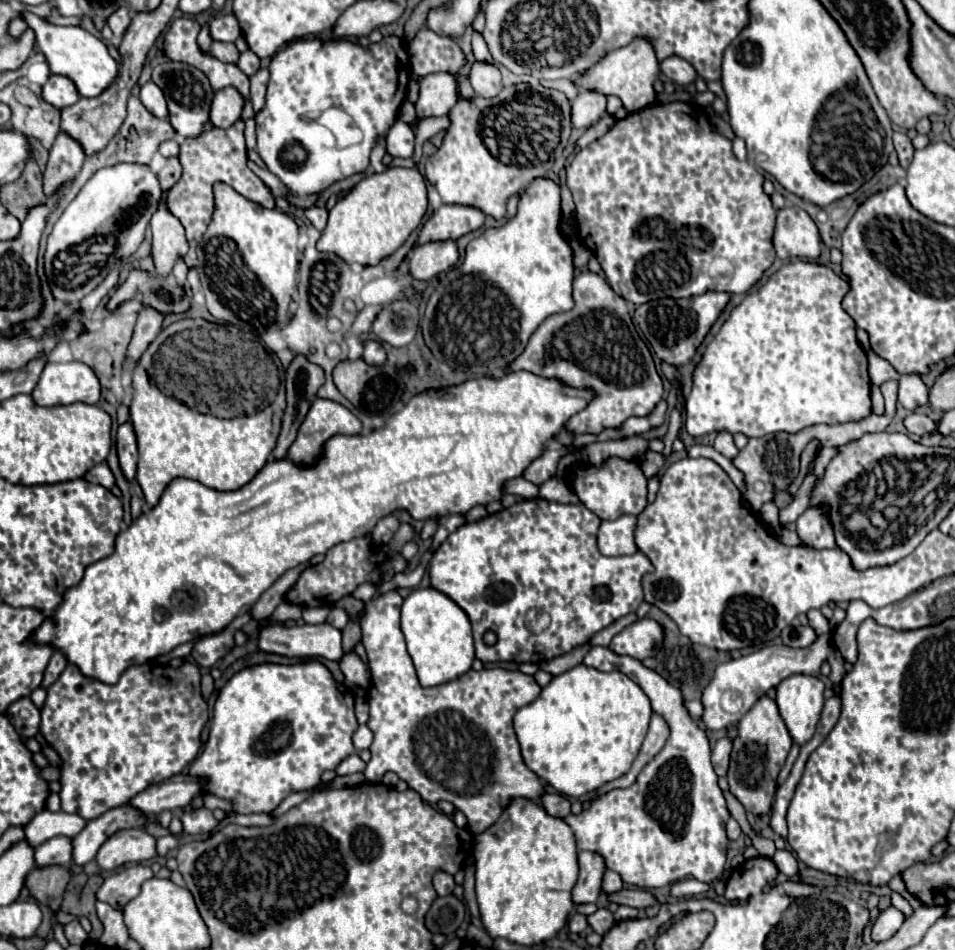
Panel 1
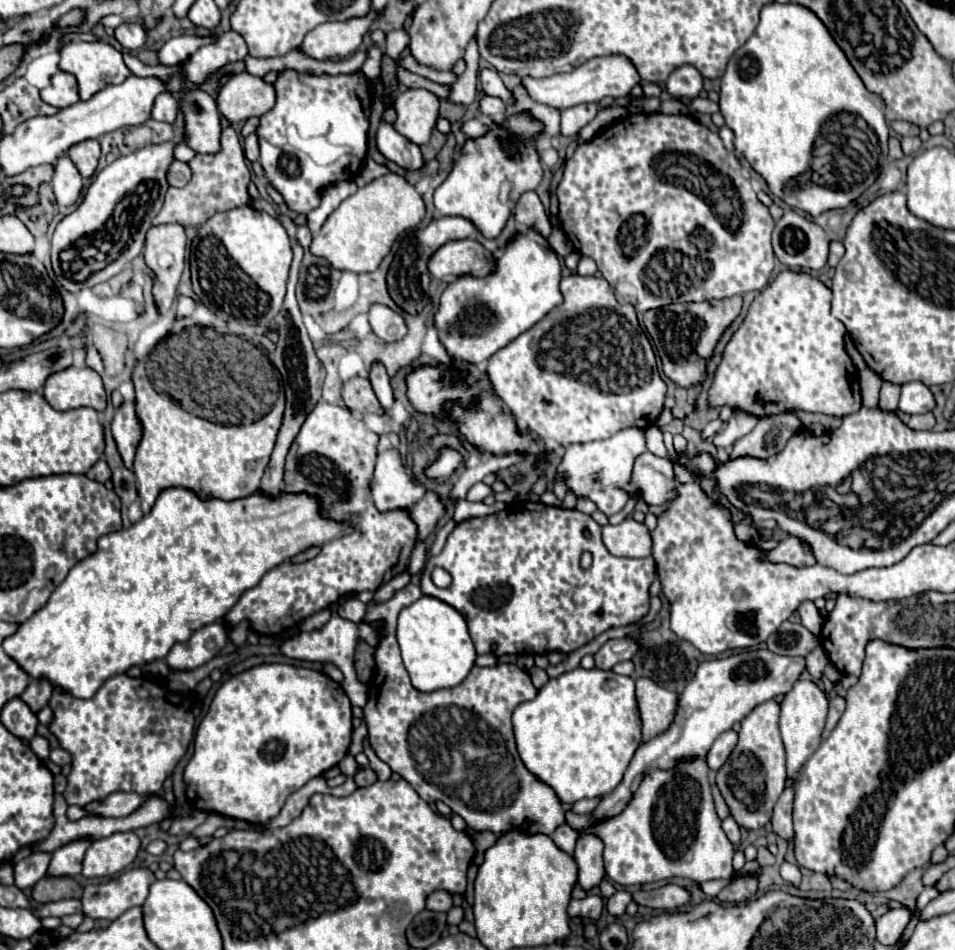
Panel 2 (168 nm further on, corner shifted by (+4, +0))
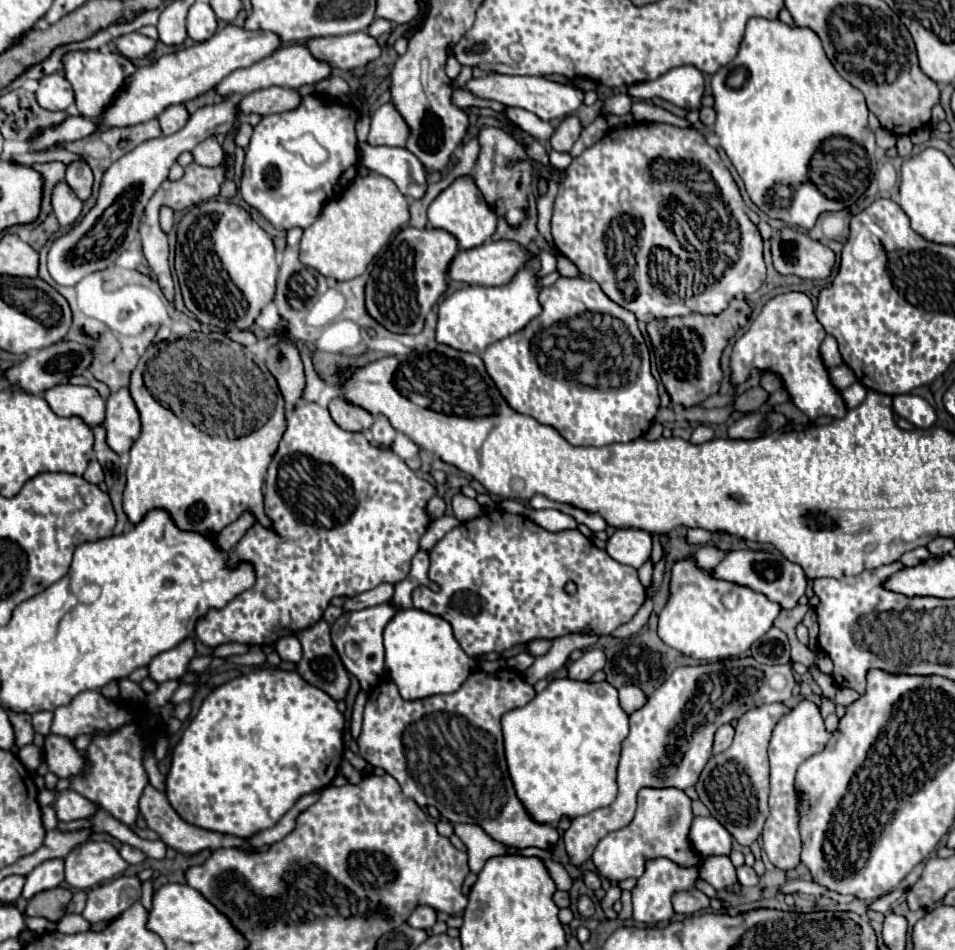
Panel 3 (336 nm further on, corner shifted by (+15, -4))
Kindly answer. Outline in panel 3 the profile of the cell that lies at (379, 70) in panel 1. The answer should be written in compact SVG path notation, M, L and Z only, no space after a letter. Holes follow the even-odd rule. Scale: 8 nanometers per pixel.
M305 95L297 111L263 117L253 131L249 147L245 149L245 165L239 185L241 197L275 229L307 229L319 217L323 205L341 195L357 175L357 117L359 115L353 107L329 105L323 99L317 99L317 95ZM303 135L311 135L327 149L329 157L325 163L309 163L301 157L301 153L291 153L285 147L289 141Z

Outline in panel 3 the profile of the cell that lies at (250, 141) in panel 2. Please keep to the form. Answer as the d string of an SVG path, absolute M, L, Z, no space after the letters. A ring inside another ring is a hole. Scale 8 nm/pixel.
M243 119L241 121L241 127L239 127L239 131L237 131L237 137L235 137L235 143L239 145L239 147L247 147L249 145L249 139L251 139L251 133L253 133L253 127L249 125L249 121L247 119Z

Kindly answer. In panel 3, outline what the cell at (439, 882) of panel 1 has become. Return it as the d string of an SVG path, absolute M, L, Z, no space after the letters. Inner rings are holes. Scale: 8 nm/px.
M417 907L417 909L411 913L411 917L407 919L407 923L409 923L411 927L415 927L415 929L425 929L425 931L429 931L435 921L437 921L437 915L435 915L435 911L433 911L431 907Z

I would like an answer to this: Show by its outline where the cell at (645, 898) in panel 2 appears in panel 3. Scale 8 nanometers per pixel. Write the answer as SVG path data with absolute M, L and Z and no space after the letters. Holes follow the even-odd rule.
M681 891L673 897L673 907L675 907L675 913L693 915L701 909L707 909L709 901L711 899L703 891Z

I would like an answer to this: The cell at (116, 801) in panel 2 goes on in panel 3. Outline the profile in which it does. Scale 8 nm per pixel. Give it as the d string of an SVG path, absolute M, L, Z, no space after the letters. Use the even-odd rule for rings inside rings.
M71 789L55 793L53 809L55 809L59 821L73 821L73 819L91 817L97 811L97 807L93 807L93 803L89 803L89 799L85 799L83 795L79 795Z

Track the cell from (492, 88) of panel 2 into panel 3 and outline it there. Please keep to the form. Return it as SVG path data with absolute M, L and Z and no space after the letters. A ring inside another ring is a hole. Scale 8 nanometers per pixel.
M507 107L507 115L513 123L517 123L525 133L537 137L539 141L547 141L553 133L555 133L555 127L551 123L545 123L541 119L537 119L537 115L529 113L529 111L521 111L517 107Z

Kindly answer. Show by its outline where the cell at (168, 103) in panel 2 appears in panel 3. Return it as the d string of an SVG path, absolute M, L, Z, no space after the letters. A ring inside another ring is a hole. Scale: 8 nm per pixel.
M173 105L167 107L161 115L159 115L159 123L165 135L173 135L177 133L181 127L185 127L185 123L189 121L189 111L185 109L185 105Z

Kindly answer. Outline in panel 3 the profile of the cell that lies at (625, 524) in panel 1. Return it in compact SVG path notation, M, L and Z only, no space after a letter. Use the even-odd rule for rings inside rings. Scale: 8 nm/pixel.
M617 529L607 541L607 553L623 563L639 569L651 557L653 539L647 531L639 529Z

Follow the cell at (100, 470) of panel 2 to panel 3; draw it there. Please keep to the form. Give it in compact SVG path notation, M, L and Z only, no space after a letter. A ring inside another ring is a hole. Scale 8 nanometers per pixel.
M93 459L93 461L89 463L89 467L87 467L87 471L85 471L83 477L85 477L89 483L101 483L101 481L103 481L103 469L101 469L101 465L99 465L97 459Z

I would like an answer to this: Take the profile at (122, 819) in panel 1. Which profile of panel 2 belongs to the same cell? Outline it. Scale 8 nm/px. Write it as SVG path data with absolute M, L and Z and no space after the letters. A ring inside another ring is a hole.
M74 839L52 853L52 867L48 867L48 875L54 877L74 877L82 871L82 859L86 849L90 847L92 839Z

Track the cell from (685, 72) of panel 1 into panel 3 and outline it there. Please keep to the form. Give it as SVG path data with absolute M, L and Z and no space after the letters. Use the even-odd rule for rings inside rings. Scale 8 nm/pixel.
M685 65L685 67L677 67L673 71L667 71L665 75L661 75L655 81L631 85L627 95L635 97L635 99L661 97L677 107L693 111L693 109L701 107L703 91L705 91L703 73L693 65Z

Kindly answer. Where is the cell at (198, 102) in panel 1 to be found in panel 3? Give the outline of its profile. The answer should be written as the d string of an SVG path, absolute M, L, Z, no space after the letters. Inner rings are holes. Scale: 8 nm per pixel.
M215 137L205 139L205 143L199 143L191 153L195 157L195 163L199 163L203 167L217 167L225 157L223 147L217 143Z

